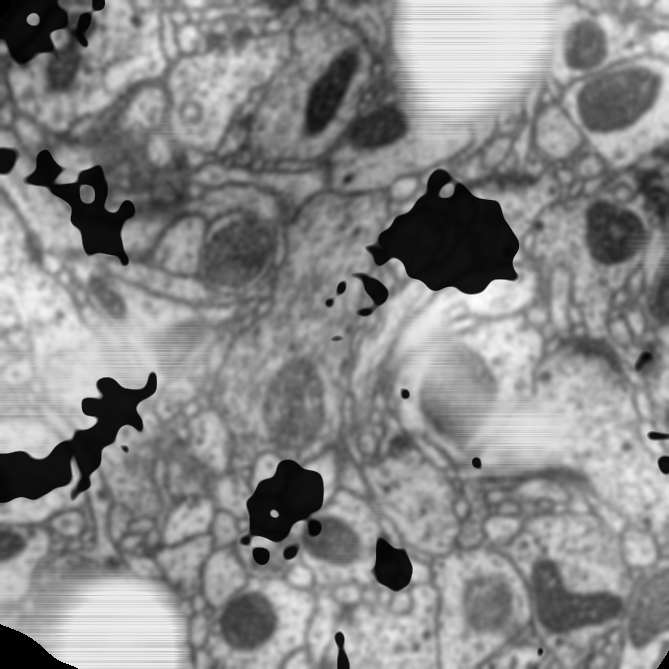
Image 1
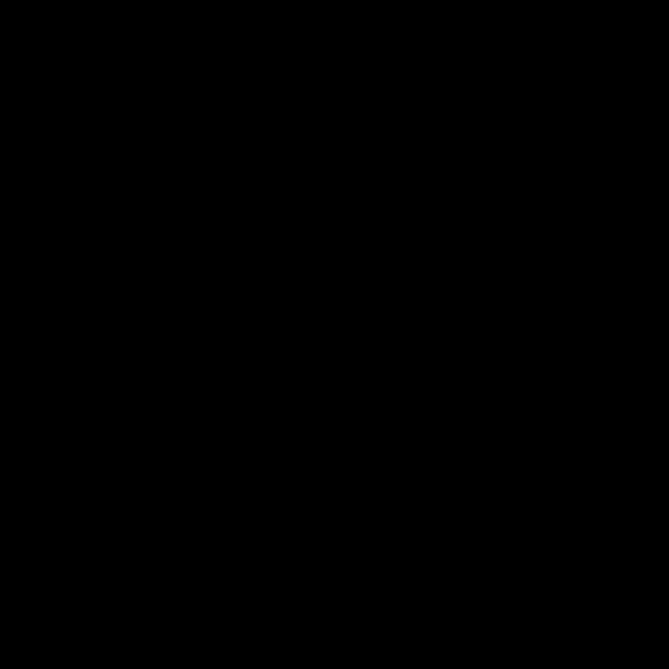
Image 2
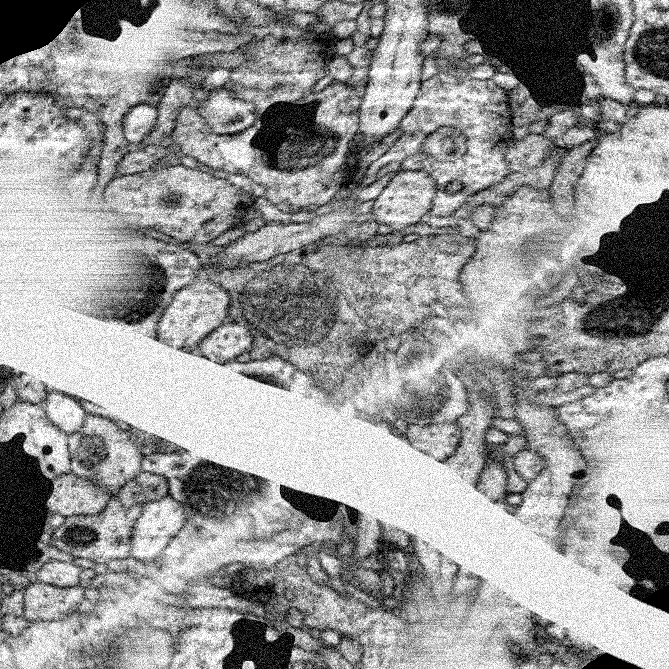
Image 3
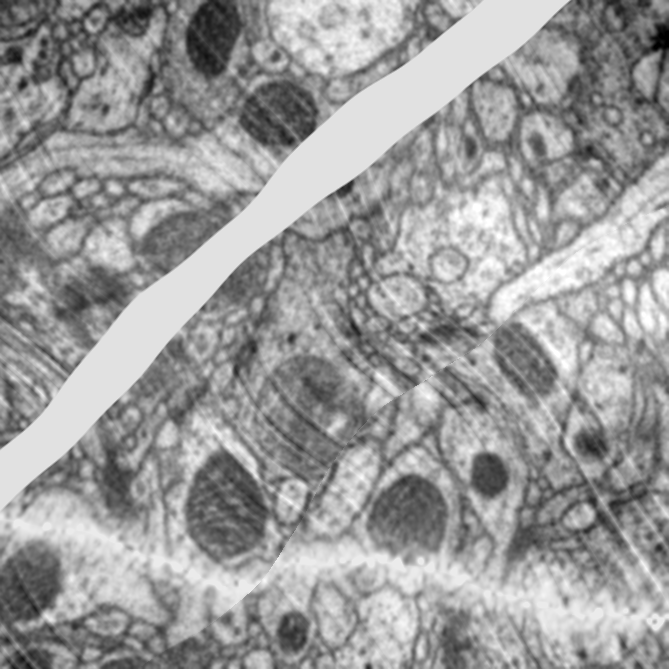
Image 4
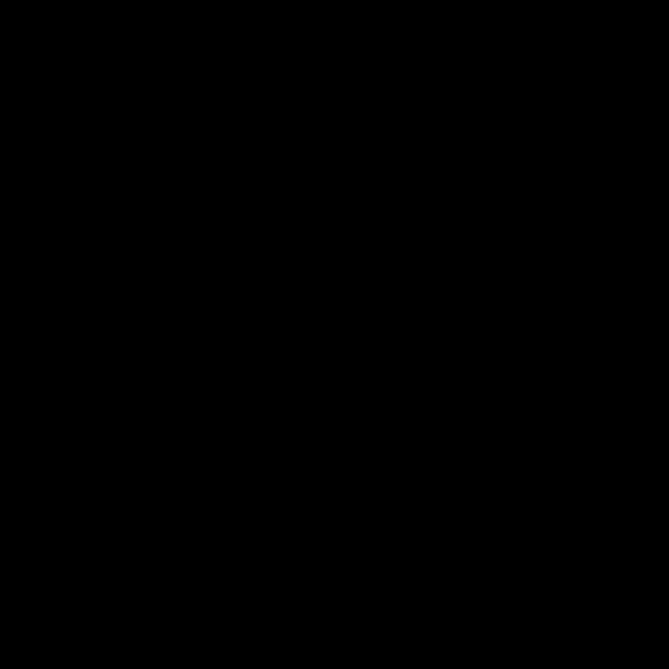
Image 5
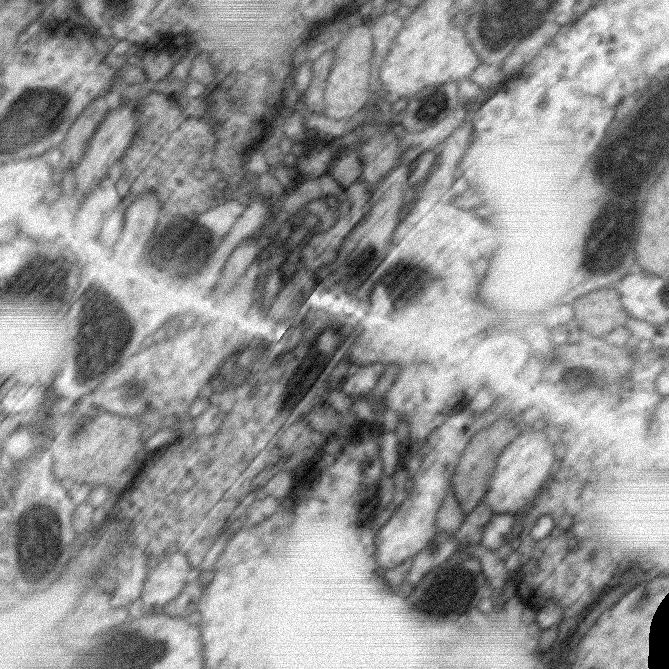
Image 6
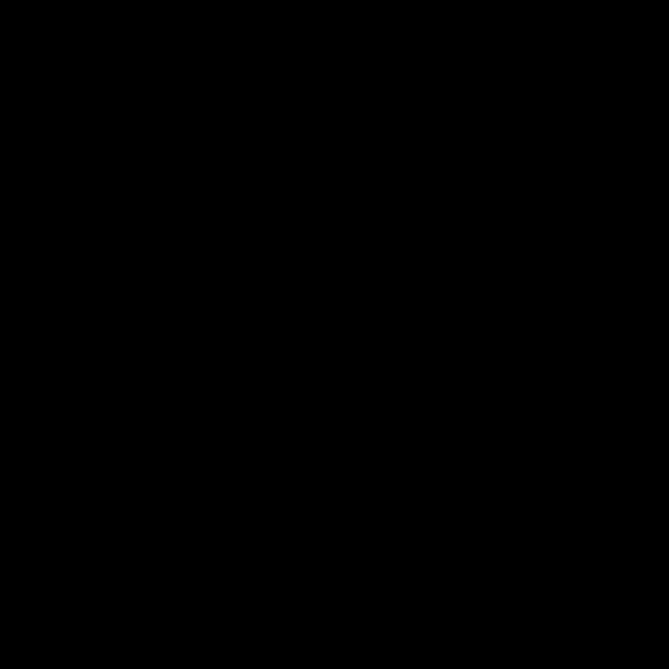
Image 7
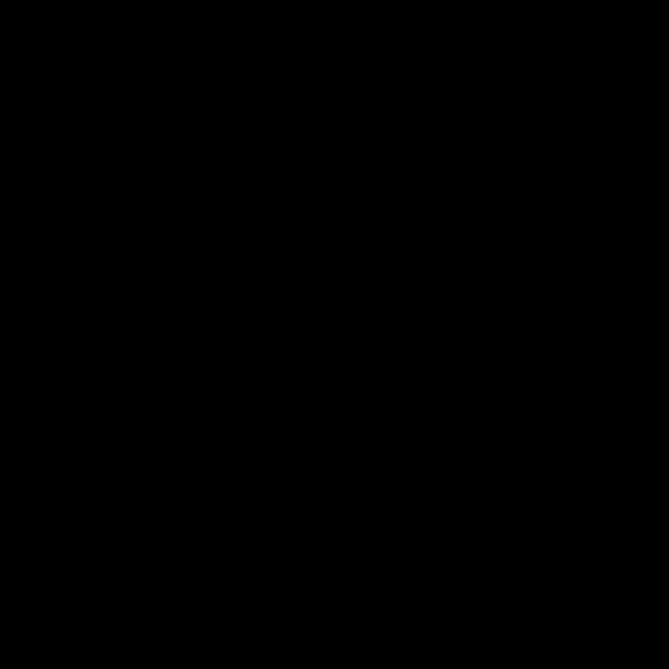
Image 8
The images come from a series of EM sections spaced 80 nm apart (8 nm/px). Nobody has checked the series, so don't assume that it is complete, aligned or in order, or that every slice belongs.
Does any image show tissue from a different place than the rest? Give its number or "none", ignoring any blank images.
6

